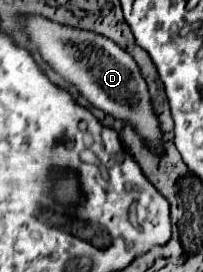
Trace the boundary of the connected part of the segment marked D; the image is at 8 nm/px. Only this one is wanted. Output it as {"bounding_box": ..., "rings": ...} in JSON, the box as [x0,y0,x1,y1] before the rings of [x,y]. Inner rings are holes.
{"bounding_box":[25,16,161,150],"rings":[[[31,16],[25,20],[25,24],[31,40],[37,44],[39,52],[43,54],[43,60],[49,62],[57,74],[61,74],[65,80],[75,84],[79,92],[93,106],[101,108],[103,112],[111,114],[117,120],[131,122],[133,128],[145,138],[147,146],[159,150],[161,130],[157,116],[151,108],[147,84],[143,84],[143,76],[135,60],[131,60],[131,56],[127,56],[123,48],[119,48],[115,42],[111,42],[105,36],[55,24],[43,16]]]}

